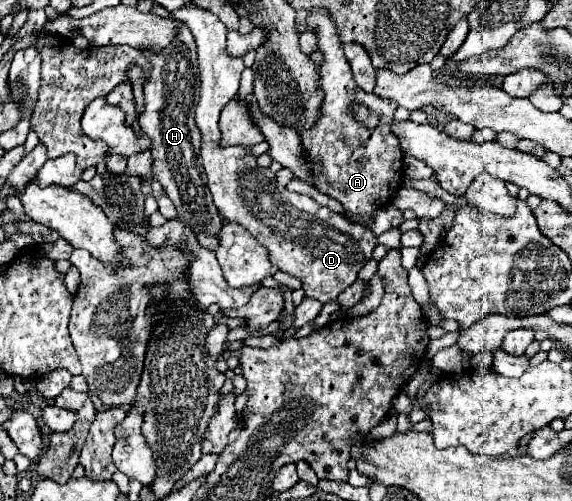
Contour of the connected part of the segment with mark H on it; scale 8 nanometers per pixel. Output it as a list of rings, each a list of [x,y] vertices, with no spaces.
[[[180,22],[180,36],[176,36],[176,40],[172,40],[160,56],[146,56],[152,60],[152,76],[148,84],[144,84],[146,110],[138,122],[154,144],[154,178],[164,186],[184,224],[200,228],[208,234],[218,234],[222,222],[206,184],[206,172],[200,158],[200,130],[194,122],[196,104],[200,100],[200,72],[194,36],[188,32],[186,24]]]

